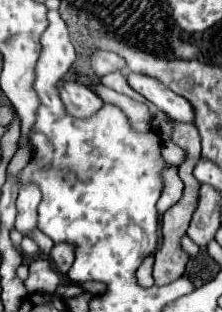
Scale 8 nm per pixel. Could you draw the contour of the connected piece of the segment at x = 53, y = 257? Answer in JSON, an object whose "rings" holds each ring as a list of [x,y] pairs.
{"rings":[[[54,245],[54,249],[50,251],[50,261],[58,273],[66,275],[70,265],[74,263],[74,247],[72,245]]]}

